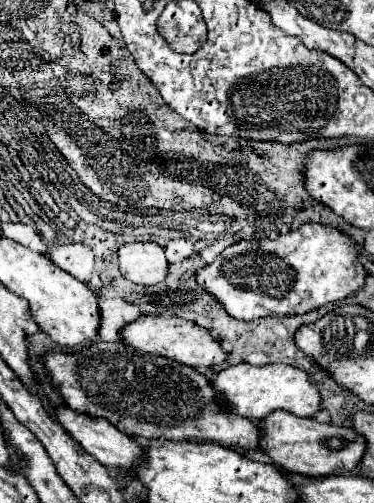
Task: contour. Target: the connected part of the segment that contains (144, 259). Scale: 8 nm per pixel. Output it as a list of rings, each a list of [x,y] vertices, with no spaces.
[[[132,242],[124,244],[118,250],[120,256],[120,272],[144,286],[152,286],[162,282],[168,274],[168,260],[164,256],[164,248],[152,242]]]

